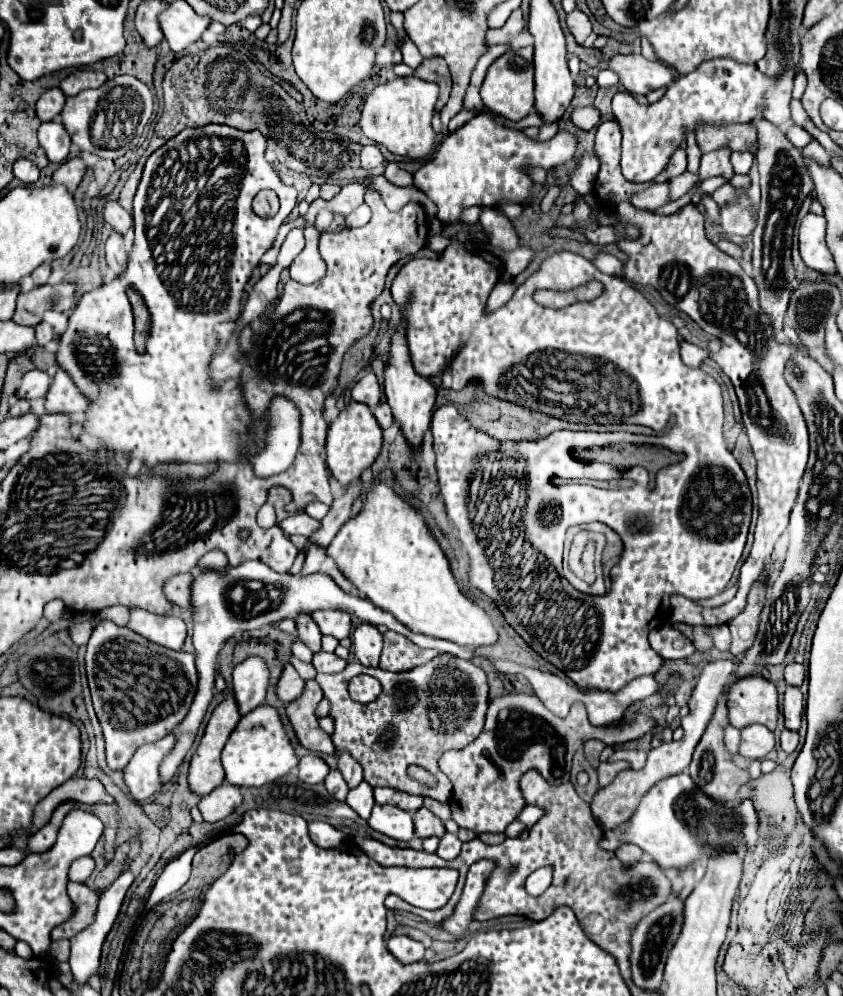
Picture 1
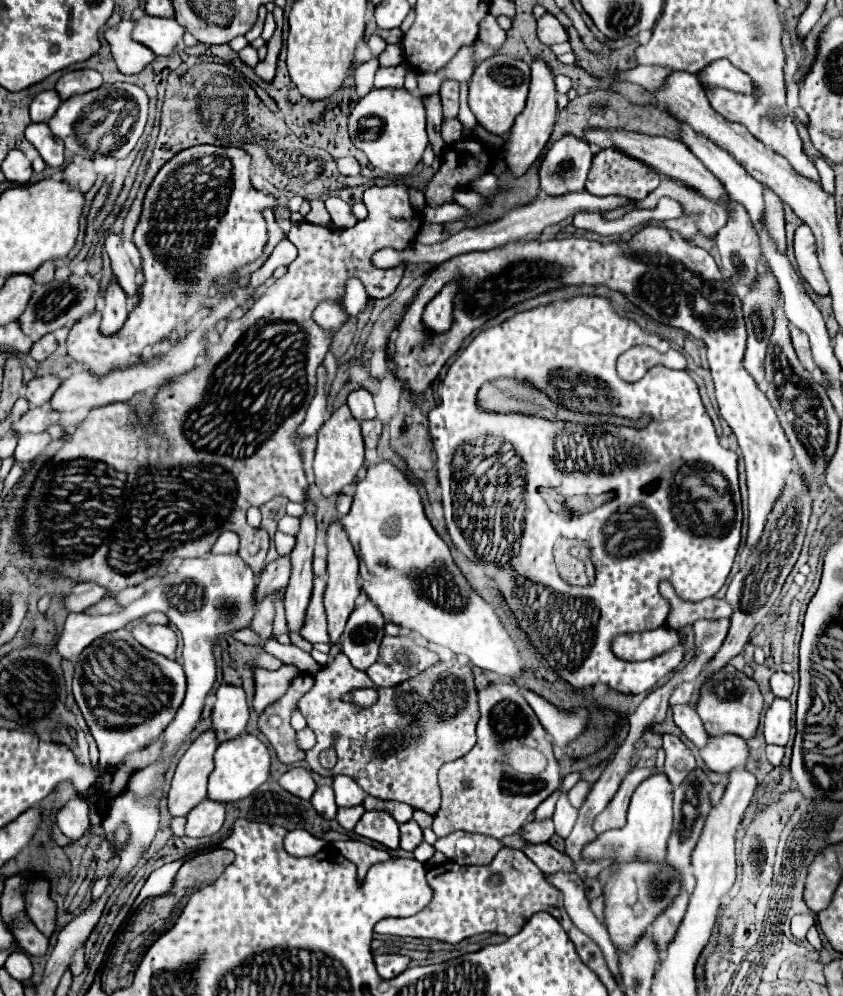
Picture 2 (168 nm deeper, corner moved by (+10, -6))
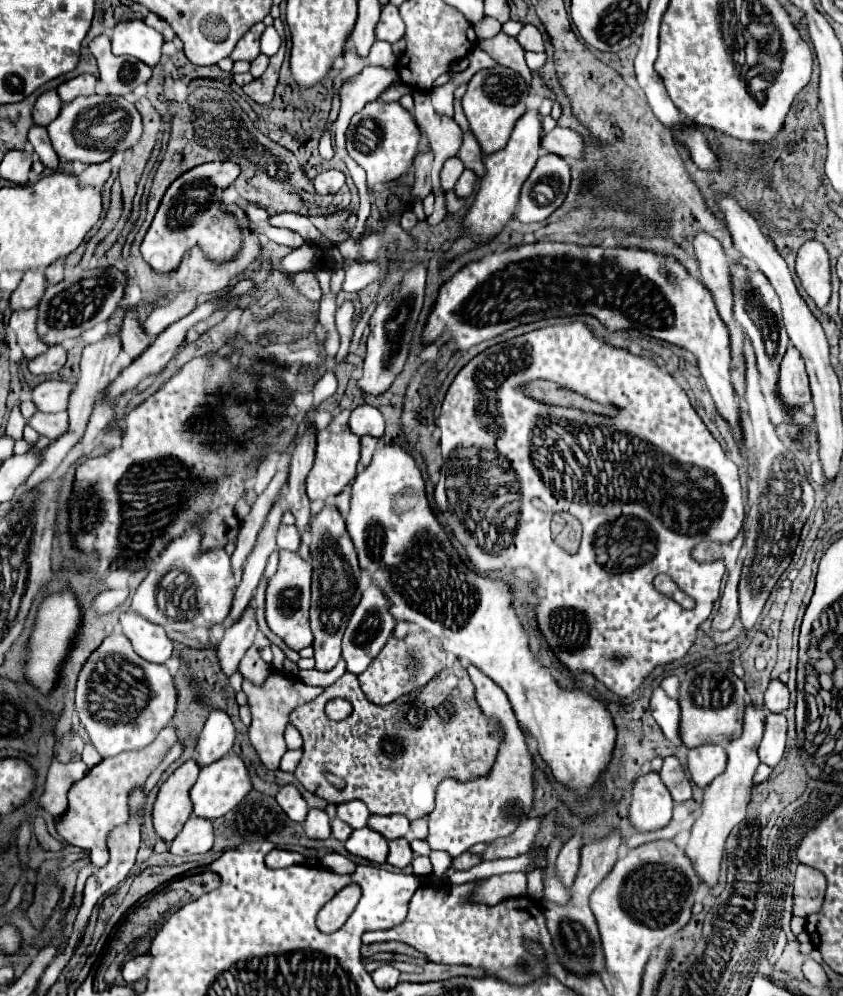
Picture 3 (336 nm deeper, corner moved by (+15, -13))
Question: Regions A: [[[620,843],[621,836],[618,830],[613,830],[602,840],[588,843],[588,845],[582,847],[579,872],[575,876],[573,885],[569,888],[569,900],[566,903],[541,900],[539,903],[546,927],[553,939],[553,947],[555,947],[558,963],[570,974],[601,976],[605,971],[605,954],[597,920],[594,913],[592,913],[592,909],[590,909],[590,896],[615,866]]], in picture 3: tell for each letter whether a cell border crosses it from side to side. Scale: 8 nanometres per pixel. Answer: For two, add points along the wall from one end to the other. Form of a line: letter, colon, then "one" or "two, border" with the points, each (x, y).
A: one

